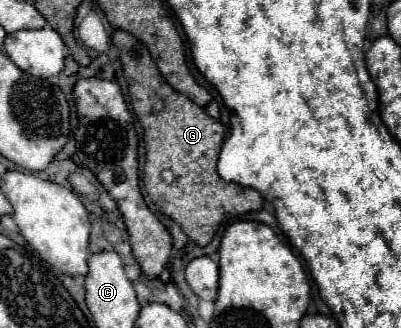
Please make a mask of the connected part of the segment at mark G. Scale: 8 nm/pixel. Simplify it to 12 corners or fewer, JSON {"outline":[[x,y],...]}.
{"outline":[[124,30],[144,128],[144,186],[198,246],[262,210],[216,162],[224,126],[162,78]]}

